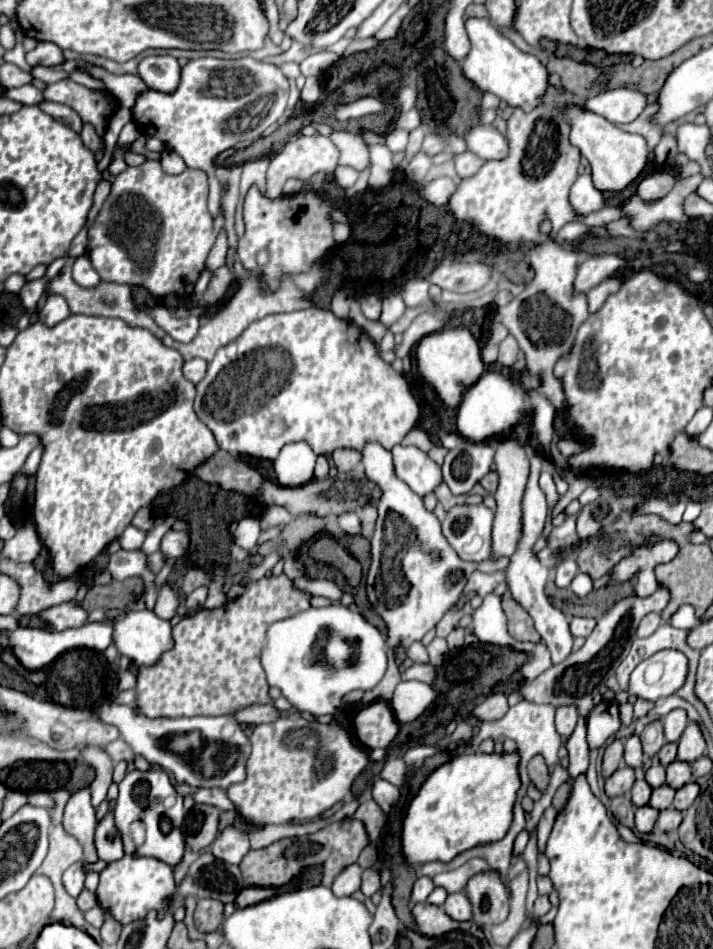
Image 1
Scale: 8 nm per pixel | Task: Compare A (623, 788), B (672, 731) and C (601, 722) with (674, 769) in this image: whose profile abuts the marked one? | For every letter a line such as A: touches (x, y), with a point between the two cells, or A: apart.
A: apart
B: apart
C: apart

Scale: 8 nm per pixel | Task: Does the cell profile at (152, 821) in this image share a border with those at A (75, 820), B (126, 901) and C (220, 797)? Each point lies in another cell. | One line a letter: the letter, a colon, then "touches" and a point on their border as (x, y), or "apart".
A: apart
B: touches (151, 857)
C: touches (178, 791)

